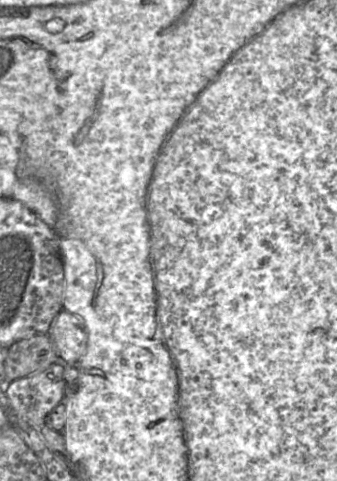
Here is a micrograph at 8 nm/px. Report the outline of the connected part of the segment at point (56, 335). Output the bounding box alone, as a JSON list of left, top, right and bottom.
[48,308,88,365]

